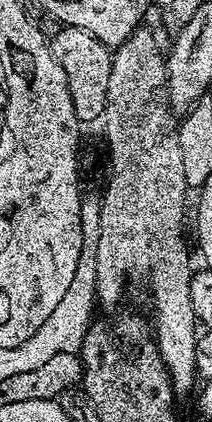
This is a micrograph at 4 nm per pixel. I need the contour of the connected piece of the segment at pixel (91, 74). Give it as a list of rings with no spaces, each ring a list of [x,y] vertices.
[[[65,26],[57,30],[59,32],[55,36],[49,37],[50,49],[64,70],[64,78],[68,78],[68,90],[72,94],[72,106],[76,106],[76,118],[83,125],[93,120],[101,121],[108,106],[108,78],[112,74],[114,61],[111,49],[100,42],[100,38],[88,34],[88,30]]]

